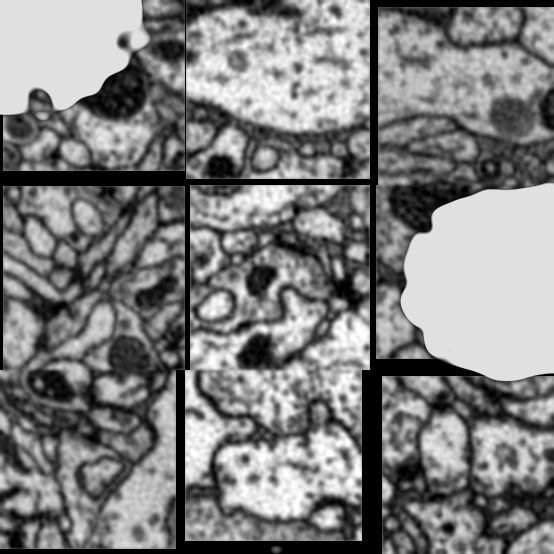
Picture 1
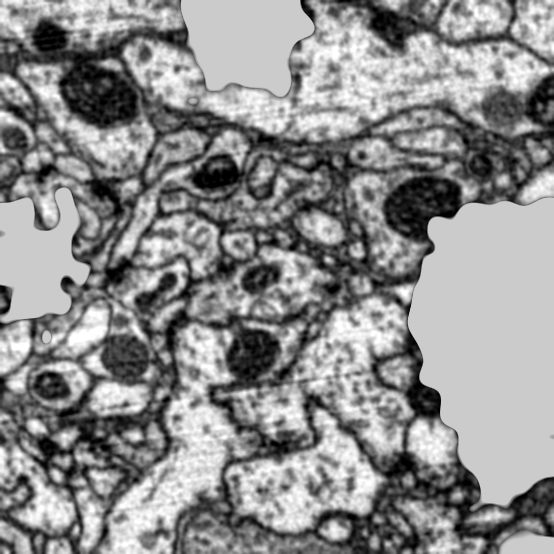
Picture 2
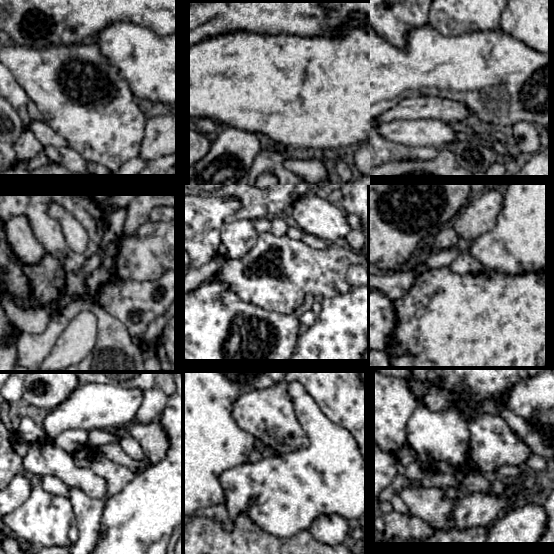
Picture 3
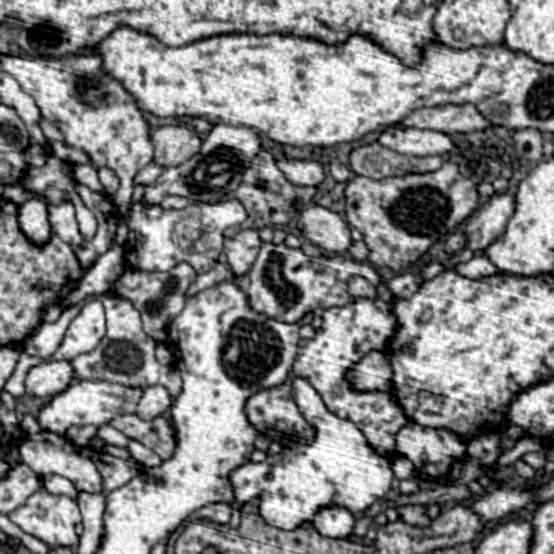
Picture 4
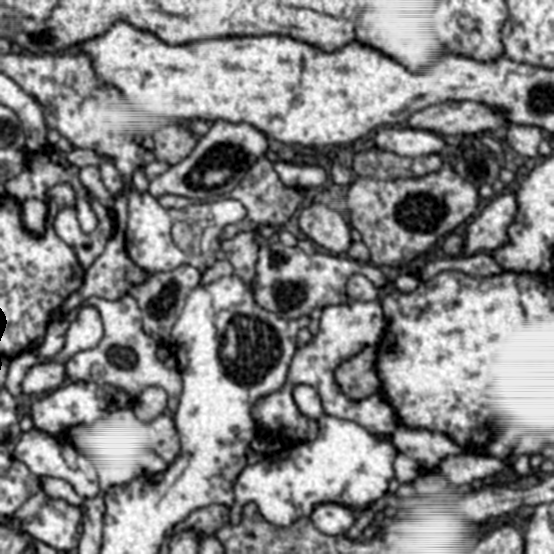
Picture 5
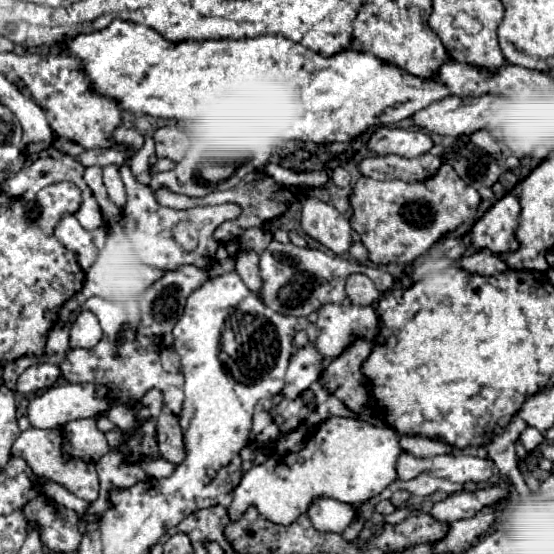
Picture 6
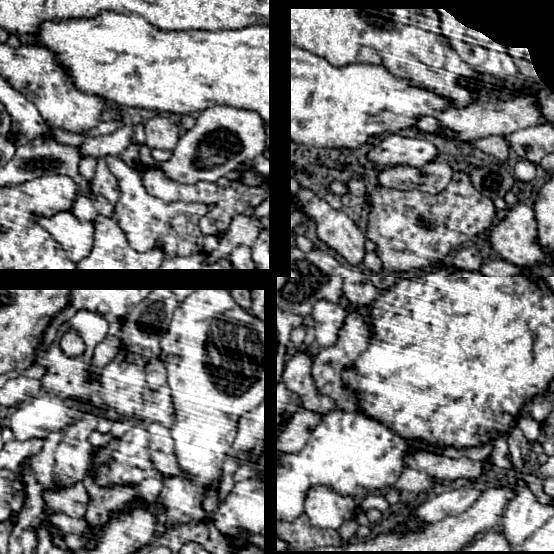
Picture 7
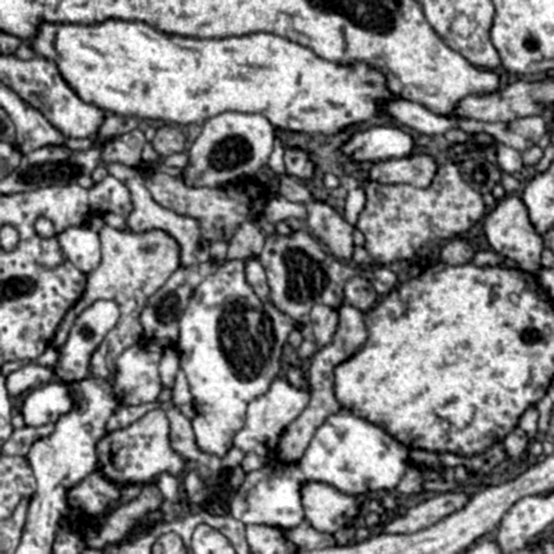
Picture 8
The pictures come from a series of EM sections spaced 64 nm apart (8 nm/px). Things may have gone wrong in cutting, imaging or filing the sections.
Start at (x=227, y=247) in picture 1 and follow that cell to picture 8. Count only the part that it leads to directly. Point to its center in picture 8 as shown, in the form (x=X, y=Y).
(x=256, y=276)

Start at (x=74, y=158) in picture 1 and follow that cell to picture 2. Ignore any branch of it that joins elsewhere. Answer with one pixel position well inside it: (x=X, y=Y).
(x=72, y=166)

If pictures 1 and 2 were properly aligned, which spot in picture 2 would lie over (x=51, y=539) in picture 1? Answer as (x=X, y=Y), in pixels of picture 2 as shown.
(x=60, y=544)

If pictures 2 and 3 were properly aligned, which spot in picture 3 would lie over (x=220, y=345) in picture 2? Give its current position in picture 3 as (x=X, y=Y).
(x=217, y=334)

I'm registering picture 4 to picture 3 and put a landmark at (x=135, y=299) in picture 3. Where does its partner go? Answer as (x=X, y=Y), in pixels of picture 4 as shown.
(x=146, y=288)

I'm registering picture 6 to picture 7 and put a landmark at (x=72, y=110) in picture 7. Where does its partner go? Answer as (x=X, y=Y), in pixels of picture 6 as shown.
(x=81, y=119)

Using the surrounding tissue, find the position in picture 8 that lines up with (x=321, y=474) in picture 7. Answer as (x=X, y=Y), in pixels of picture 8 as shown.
(x=322, y=477)

